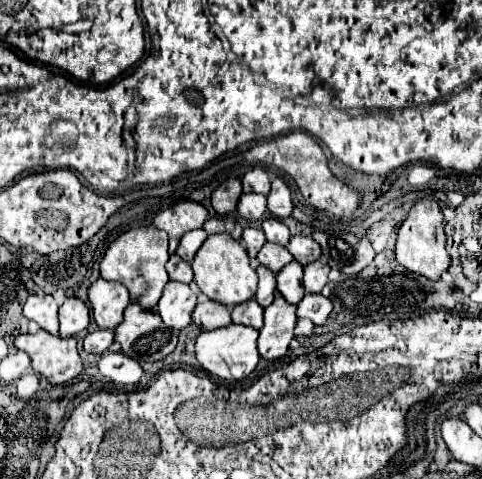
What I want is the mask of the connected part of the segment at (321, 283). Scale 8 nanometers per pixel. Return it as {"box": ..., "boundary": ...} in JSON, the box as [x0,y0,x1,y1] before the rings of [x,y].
{"box":[303,261,329,293],"boundary":[[[315,261],[315,263],[309,263],[305,267],[305,277],[303,277],[303,283],[305,283],[305,289],[309,293],[321,293],[321,289],[325,287],[327,283],[327,275],[329,275],[329,265],[321,263],[321,261]]]}

